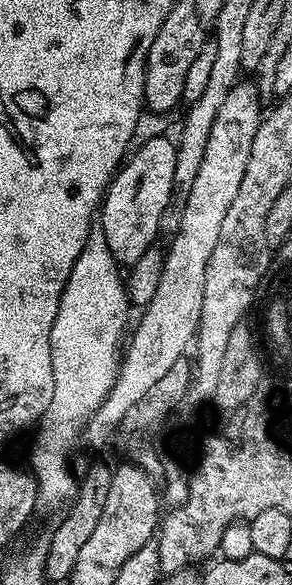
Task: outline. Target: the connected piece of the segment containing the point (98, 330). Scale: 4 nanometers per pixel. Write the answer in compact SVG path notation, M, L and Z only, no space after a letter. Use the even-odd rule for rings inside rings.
M101 224L91 225L88 240L84 240L84 248L80 248L80 256L76 256L76 264L72 264L72 272L68 276L66 286L60 296L60 308L56 312L56 320L50 333L50 351L52 352L52 404L44 412L41 422L37 423L34 434L34 447L30 450L29 469L38 482L37 505L50 506L53 502L69 503L75 496L76 474L70 471L69 450L86 433L86 425L92 416L104 404L108 392L114 387L118 375L118 367L122 365L124 355L124 336L126 317L132 313L130 297L126 294L126 283L123 271L118 271L120 264L112 256L112 248L108 248L108 240L104 238Z

